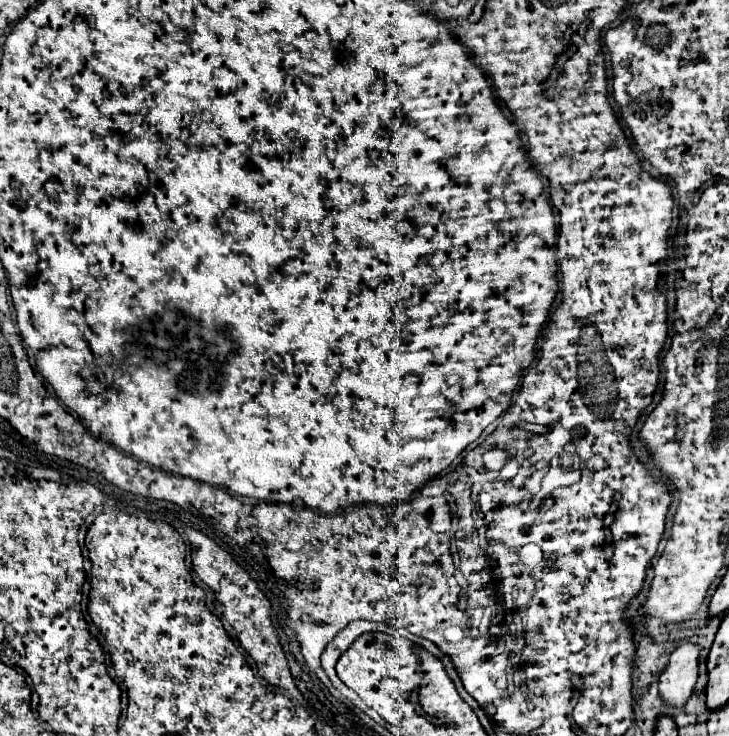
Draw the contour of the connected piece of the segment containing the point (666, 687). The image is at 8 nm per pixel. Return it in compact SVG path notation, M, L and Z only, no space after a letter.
M680 644L660 674L660 696L670 706L682 706L690 698L690 692L698 680L698 644Z

